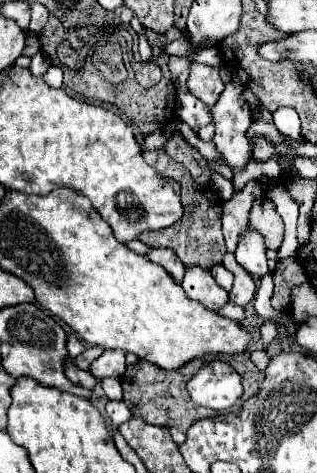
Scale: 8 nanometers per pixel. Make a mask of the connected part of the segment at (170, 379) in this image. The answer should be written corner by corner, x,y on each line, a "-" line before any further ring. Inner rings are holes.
138,360
134,366
128,366
124,376
122,376
122,388
124,388
124,402
126,404
142,404
142,418
148,424
154,426
174,426
182,432
194,424
194,420
206,418
206,416
216,416
218,412
200,408
192,402
186,382
204,366
204,360
192,360
186,364
186,368
178,368
178,372
166,372
158,366
150,366
144,360

